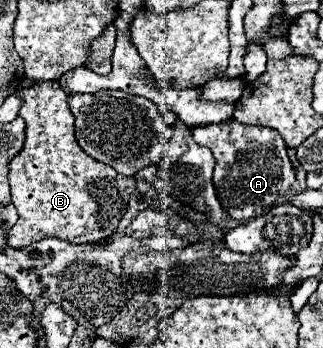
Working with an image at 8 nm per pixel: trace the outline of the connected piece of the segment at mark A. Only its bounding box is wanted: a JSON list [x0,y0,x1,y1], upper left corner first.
[192,120,296,222]

